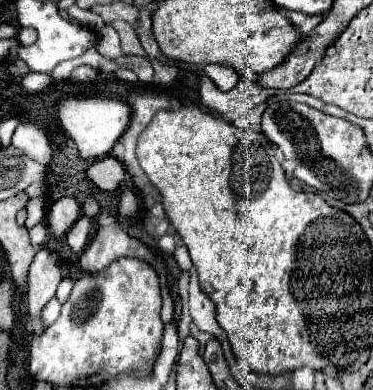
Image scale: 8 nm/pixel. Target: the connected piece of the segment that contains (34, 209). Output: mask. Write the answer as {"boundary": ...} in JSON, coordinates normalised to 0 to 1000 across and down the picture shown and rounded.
{"boundary":[[[113,508],[80,510],[70,526],[70,538],[72,559],[67,579],[72,587],[80,587],[97,579],[97,574],[118,559],[118,549],[123,549],[123,544],[118,544],[118,513],[113,513]]]}

